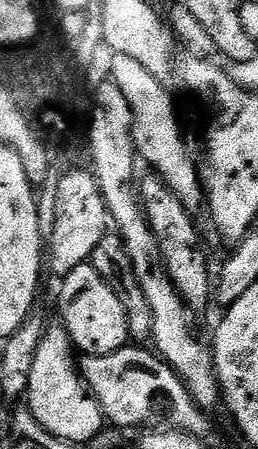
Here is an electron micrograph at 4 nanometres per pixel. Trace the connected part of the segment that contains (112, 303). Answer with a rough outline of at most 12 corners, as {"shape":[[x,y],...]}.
{"shape":[[89,262],[61,281],[56,312],[82,356],[127,347],[120,298]]}

